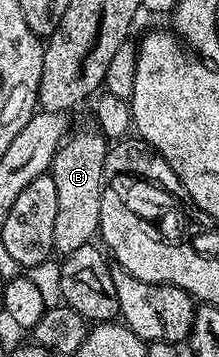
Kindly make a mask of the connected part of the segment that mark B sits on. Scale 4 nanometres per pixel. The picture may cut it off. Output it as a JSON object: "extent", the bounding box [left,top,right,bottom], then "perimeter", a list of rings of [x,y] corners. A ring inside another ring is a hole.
{"extent":[50,130,110,257],"perimeter":[[[73,130],[52,159],[50,174],[54,189],[58,192],[58,213],[54,217],[54,251],[60,257],[74,253],[74,249],[82,249],[82,245],[93,242],[100,229],[104,166],[110,143],[99,130],[91,130]]]}

